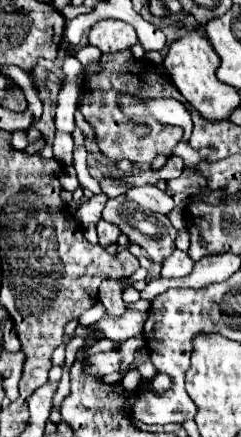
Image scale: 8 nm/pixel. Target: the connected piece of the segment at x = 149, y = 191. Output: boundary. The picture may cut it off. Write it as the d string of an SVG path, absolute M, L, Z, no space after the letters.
M150 185L128 189L128 197L132 197L132 201L142 205L144 209L150 209L152 213L160 213L160 215L168 215L176 207L174 199L168 193Z

